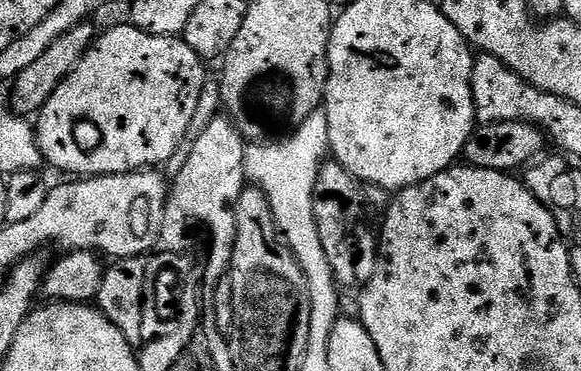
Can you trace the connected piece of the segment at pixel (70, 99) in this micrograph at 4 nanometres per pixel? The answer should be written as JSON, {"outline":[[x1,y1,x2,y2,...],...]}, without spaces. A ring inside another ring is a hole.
{"outline":[[132,23,124,24,96,38,80,64,55,87,36,118,35,132,42,158,69,173,65,175,84,179,161,167,157,165,171,160,180,151,197,117,205,93,206,62,181,37,156,37,136,29]]}

